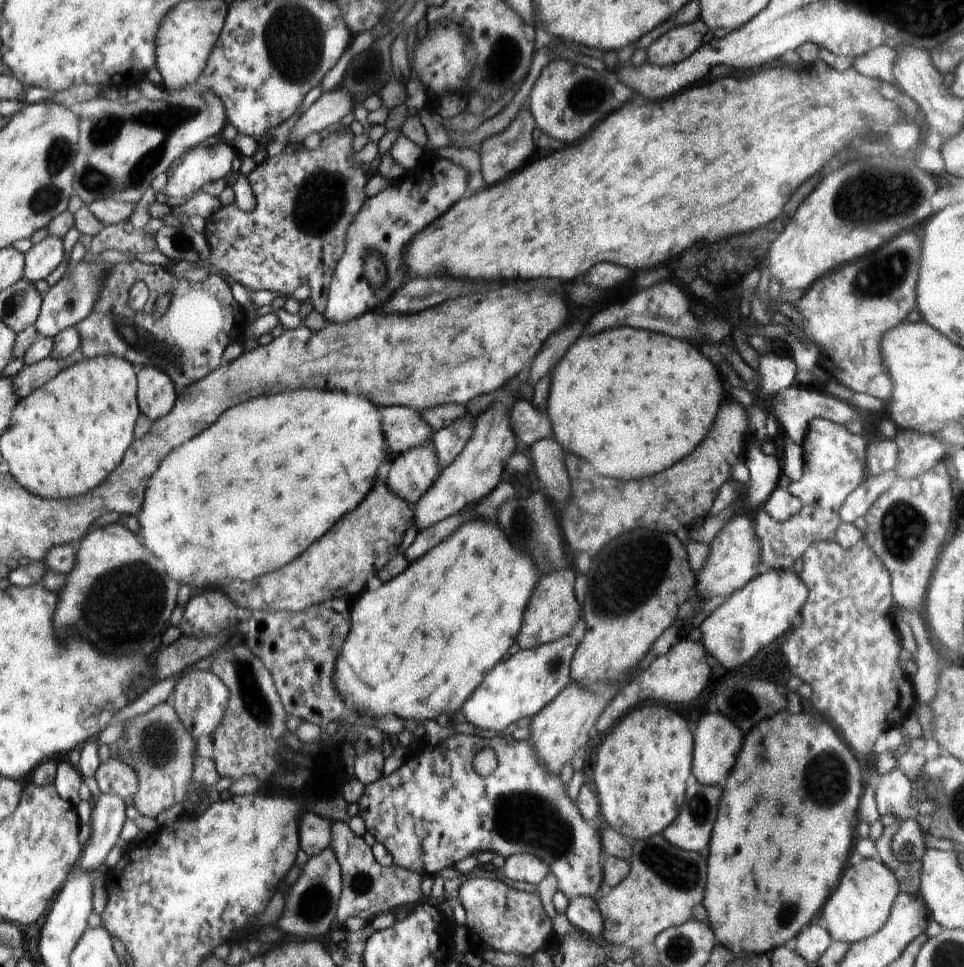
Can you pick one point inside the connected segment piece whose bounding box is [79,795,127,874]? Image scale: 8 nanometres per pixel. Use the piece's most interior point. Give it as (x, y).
(107, 815)

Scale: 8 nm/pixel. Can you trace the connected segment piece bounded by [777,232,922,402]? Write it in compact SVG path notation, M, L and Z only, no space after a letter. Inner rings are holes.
M904 232L904 234L898 234L898 236L896 236L896 238L892 238L886 246L882 246L882 248L880 248L880 250L876 250L876 252L872 252L870 256L860 258L858 262L854 261L848 263L840 269L834 270L834 272L819 278L799 299L790 297L788 300L785 297L783 302L788 303L794 308L795 311L797 311L799 320L793 319L790 316L777 315L777 322L779 321L779 317L782 317L784 320L785 318L788 319L792 323L792 327L795 331L800 334L800 336L802 335L805 339L802 340L794 332L790 331L790 328L785 324L782 324L782 326L785 328L788 335L794 336L798 342L808 343L806 340L812 340L815 345L818 344L818 346L824 346L824 348L826 348L826 356L824 356L824 358L822 358L822 356L818 356L817 365L819 365L822 370L826 371L831 379L836 379L840 384L850 388L850 390L854 390L854 392L864 392L864 394L870 394L870 396L874 396L874 398L887 402L890 397L890 392L892 392L892 380L888 378L888 370L884 370L884 364L882 364L882 358L880 358L880 342L882 342L882 338L888 330L894 328L894 326L898 326L900 322L906 321L907 314L912 312L912 310L914 310L917 306L916 280L918 280L918 270L920 270L920 258L922 258L922 240L920 240L920 236L918 236L916 232Z

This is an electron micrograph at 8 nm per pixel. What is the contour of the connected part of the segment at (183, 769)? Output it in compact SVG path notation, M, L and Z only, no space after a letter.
M171 699L124 722L124 736L114 747L118 759L127 762L138 774L138 786L132 798L133 806L140 814L156 818L175 804L185 804L184 796L192 784L194 773L194 754L198 752L196 741L180 722Z

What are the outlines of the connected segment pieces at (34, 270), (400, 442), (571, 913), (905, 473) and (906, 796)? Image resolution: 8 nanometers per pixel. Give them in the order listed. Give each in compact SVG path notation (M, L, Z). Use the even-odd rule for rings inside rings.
M47 235L44 240L33 244L30 250L25 253L26 272L23 277L36 284L36 280L46 280L46 276L62 262L64 248L62 238Z
M388 406L380 410L382 430L386 432L386 442L394 451L404 453L416 446L426 444L433 435L421 411L408 406Z
M590 896L570 898L564 914L572 926L592 938L601 939L602 932L604 932L604 919L600 914L597 900Z
M898 429L896 434L896 446L898 447L898 466L896 466L895 473L902 478L918 478L934 467L940 460L946 460L944 445L940 444L932 435L924 435L915 433L911 429Z
M900 769L890 770L880 776L874 788L874 798L879 815L892 814L898 820L918 817L917 807L911 802L912 783Z

